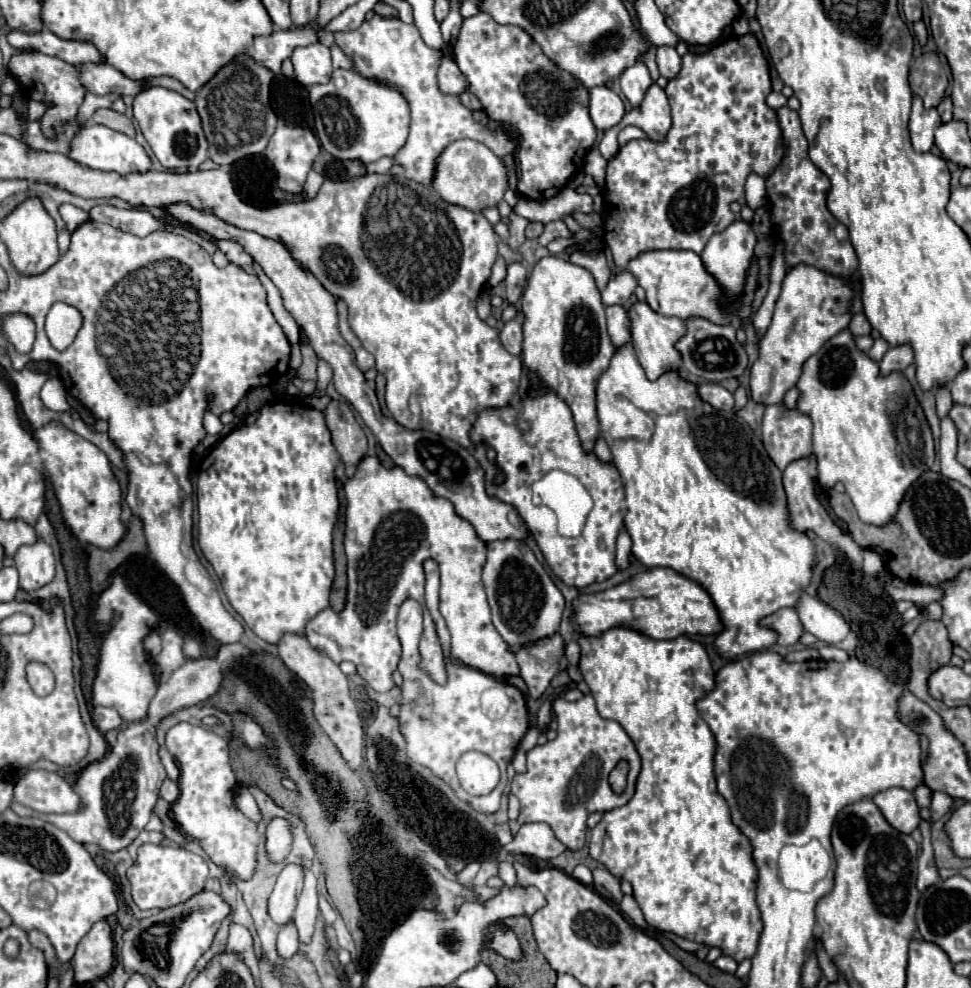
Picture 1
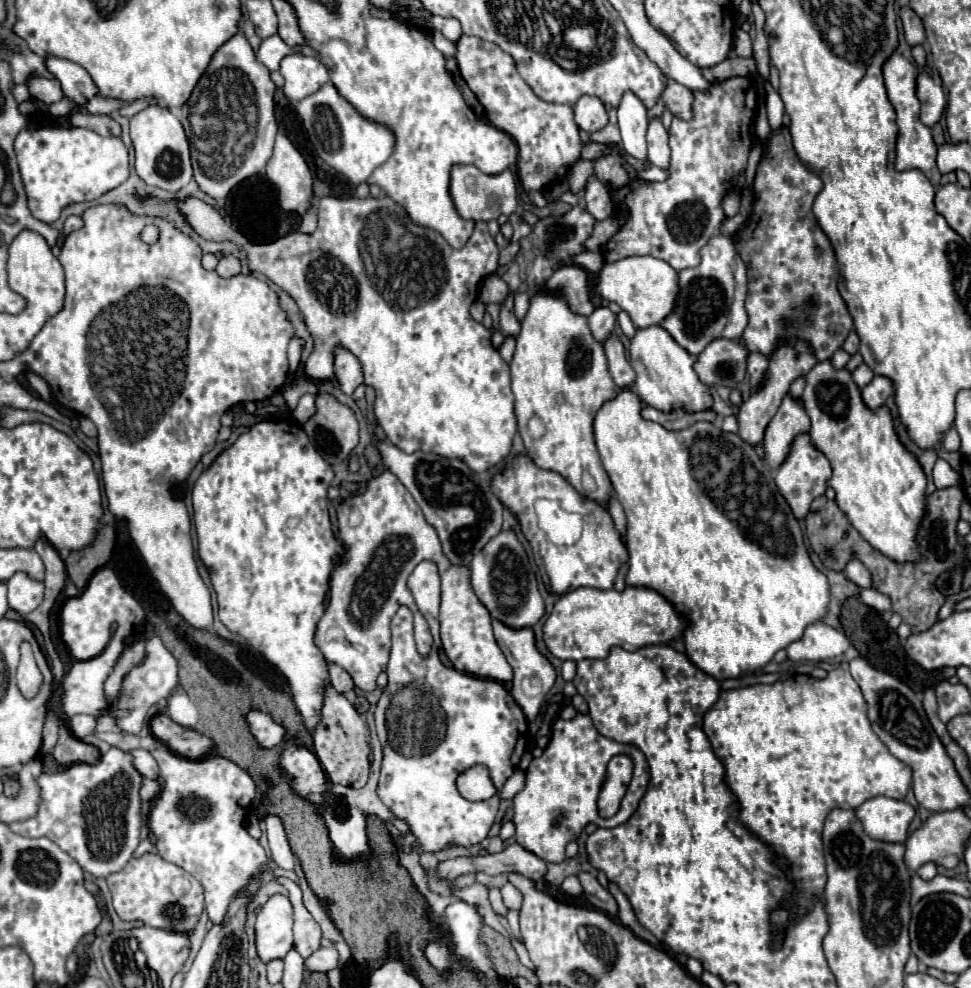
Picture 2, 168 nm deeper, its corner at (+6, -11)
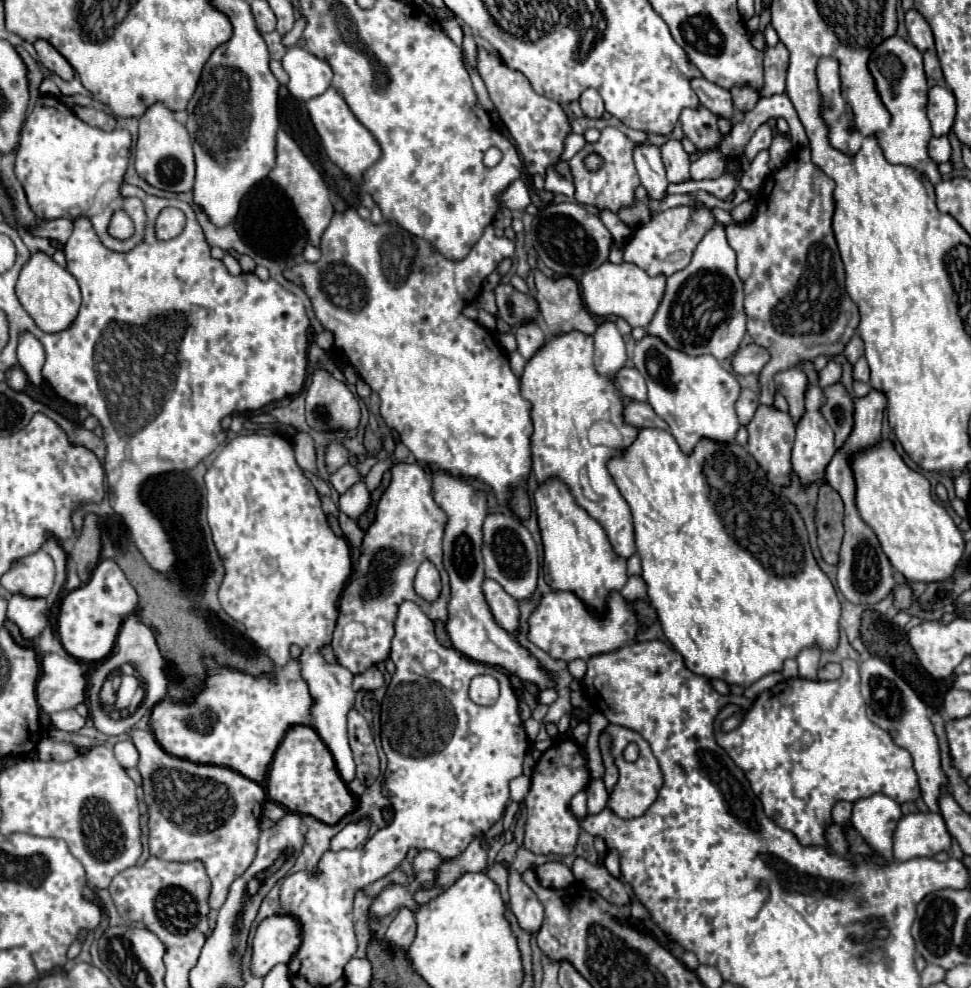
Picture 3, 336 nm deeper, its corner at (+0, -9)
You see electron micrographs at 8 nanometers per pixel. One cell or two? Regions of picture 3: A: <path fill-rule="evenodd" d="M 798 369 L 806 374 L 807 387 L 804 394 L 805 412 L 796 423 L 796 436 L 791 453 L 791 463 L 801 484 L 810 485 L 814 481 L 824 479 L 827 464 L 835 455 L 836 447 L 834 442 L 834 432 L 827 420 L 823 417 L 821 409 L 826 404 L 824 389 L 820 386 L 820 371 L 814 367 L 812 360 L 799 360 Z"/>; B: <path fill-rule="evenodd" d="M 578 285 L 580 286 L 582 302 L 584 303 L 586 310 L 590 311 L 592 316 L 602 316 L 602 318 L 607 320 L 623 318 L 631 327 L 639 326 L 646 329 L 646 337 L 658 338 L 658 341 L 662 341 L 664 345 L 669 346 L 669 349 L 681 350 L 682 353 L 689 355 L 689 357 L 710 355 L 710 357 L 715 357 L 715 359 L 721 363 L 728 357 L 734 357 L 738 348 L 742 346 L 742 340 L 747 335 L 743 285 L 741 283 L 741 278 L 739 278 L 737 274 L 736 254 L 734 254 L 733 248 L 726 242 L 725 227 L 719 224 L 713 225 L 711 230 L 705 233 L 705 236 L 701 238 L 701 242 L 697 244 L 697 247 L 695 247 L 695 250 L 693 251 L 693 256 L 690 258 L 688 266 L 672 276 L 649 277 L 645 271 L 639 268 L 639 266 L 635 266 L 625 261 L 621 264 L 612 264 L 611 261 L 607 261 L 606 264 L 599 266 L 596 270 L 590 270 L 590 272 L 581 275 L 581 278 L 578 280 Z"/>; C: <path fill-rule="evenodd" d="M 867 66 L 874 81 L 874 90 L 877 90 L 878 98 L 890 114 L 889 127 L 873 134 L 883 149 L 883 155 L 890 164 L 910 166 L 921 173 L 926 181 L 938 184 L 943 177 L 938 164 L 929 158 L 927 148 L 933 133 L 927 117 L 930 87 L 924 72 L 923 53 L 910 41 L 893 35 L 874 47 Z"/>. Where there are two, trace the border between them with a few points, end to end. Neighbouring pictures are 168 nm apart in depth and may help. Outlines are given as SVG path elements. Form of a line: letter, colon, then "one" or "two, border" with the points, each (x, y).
A: one
B: two, border (666, 277), (664, 292), (646, 328)
C: one

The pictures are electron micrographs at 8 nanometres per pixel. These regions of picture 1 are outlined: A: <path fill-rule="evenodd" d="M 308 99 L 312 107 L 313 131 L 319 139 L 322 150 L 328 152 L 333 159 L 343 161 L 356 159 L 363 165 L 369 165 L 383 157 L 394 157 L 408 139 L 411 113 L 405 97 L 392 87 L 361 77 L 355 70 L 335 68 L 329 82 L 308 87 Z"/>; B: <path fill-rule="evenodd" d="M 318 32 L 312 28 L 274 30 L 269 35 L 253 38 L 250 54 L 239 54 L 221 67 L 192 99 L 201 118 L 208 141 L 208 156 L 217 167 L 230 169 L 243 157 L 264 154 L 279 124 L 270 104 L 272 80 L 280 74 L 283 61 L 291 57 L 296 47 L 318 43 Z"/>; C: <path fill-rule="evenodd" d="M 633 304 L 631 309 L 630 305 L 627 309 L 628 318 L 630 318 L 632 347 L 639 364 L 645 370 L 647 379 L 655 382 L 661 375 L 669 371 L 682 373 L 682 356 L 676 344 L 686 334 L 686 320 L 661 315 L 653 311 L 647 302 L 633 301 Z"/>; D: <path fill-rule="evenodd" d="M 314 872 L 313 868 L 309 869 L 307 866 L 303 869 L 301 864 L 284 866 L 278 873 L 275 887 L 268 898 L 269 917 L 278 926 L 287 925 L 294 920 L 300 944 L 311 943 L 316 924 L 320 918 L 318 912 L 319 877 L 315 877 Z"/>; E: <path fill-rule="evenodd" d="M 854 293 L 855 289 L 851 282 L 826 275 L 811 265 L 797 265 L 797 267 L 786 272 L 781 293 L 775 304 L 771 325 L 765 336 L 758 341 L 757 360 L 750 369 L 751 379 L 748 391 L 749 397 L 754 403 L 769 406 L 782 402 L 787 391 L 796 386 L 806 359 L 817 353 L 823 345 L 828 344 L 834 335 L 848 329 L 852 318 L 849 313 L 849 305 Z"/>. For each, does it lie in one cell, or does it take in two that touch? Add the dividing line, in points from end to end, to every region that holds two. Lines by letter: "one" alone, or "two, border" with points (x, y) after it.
A: one
B: two, border (249, 56), (268, 68), (274, 75)
C: one
D: two, border (303, 869), (302, 887), (293, 911), (294, 919)
E: one

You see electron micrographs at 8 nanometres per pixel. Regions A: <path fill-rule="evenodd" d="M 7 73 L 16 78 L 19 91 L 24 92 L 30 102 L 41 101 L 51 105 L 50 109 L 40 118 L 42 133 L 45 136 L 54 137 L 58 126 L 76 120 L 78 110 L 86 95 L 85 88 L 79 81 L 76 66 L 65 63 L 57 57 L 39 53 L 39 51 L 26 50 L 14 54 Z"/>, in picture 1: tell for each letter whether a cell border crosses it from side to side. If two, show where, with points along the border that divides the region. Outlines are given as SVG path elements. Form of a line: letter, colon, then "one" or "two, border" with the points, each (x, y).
A: one

